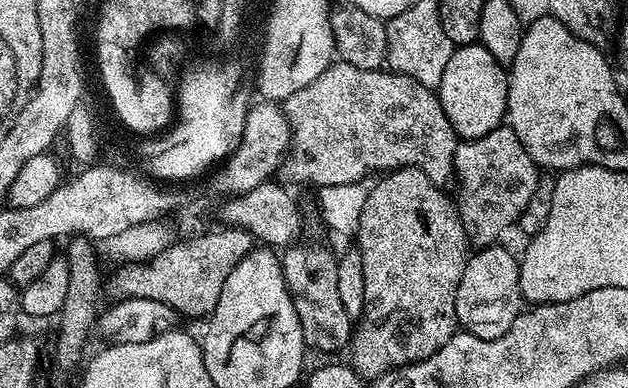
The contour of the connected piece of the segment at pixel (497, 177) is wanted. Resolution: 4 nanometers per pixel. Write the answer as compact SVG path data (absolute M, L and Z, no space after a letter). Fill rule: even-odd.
M507 127L473 141L461 140L456 146L454 167L455 184L460 184L460 190L454 193L454 204L469 238L480 247L497 244L499 237L517 224L542 178L541 170L530 159L526 147L522 147L518 135Z

